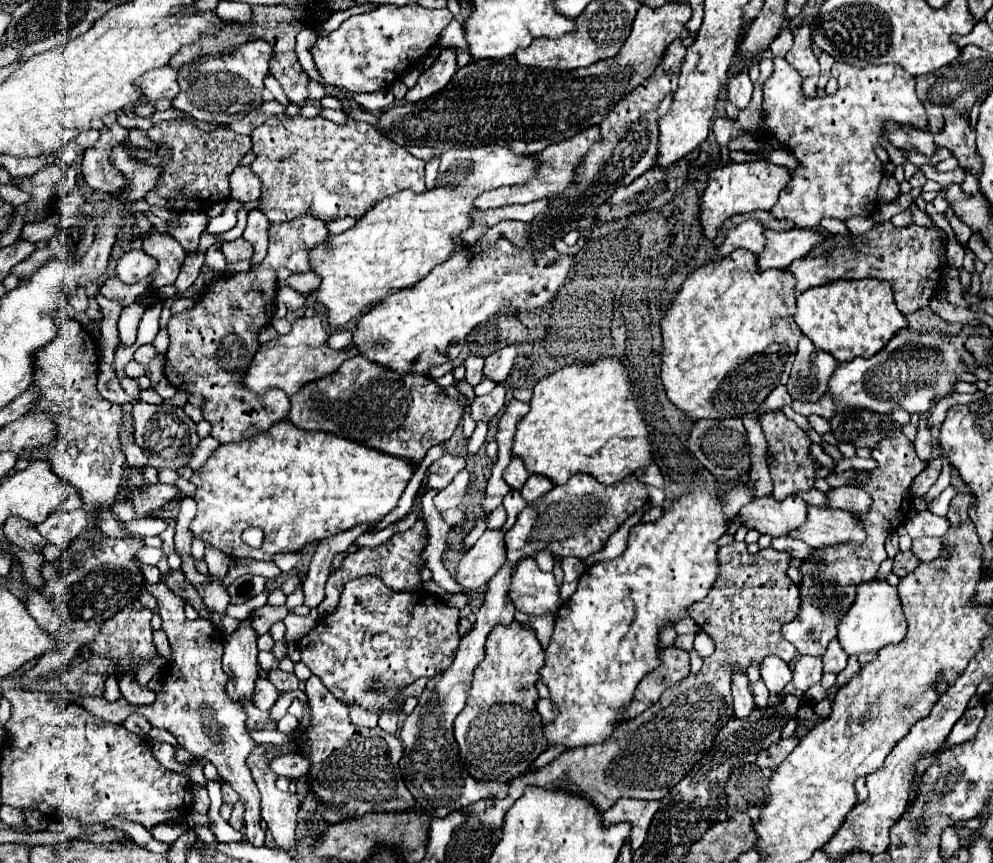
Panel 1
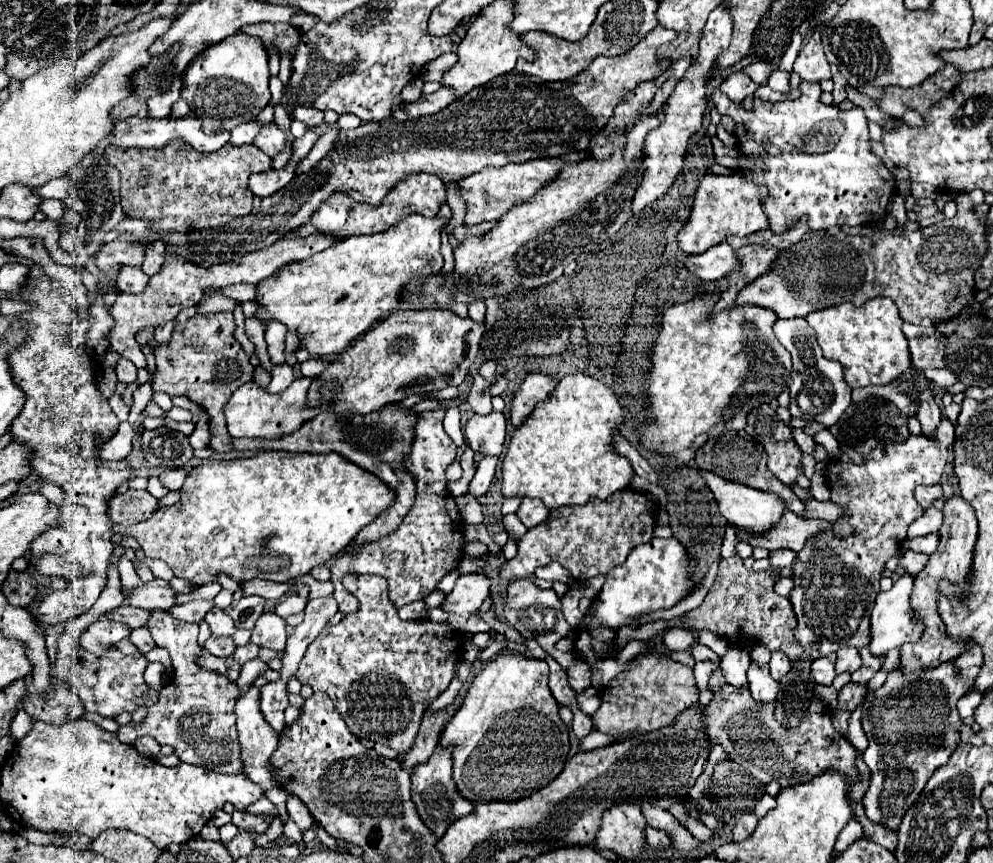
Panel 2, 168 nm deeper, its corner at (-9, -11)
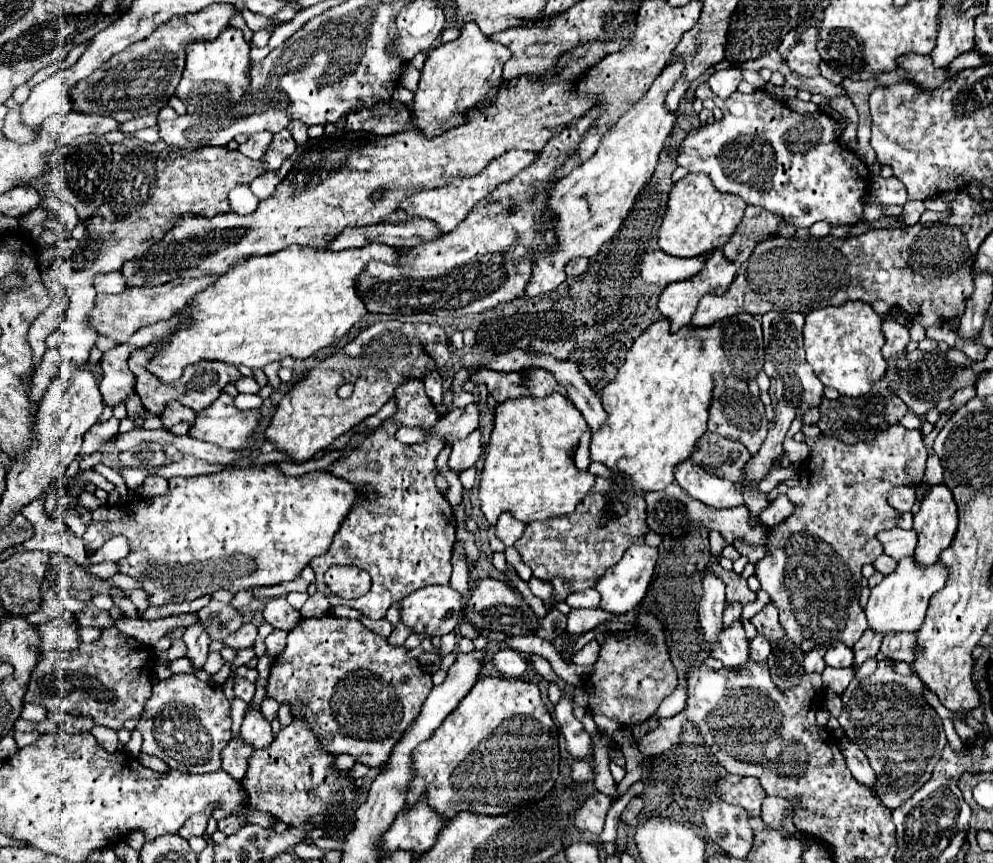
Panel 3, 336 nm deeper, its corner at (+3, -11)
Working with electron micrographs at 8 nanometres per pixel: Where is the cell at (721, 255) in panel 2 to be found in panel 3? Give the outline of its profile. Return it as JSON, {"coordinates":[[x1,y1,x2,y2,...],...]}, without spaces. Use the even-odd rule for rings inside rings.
{"coordinates":[[654,250,642,256,640,260,640,276,648,284,656,286,668,286,672,282,682,282,686,278,692,278,704,268,706,260,704,256,698,258,678,258,670,256,662,250]]}

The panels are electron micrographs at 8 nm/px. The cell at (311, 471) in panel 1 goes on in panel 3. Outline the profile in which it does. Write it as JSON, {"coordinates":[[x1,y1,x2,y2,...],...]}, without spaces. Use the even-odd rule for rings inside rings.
{"coordinates":[[266,464,266,466,256,466,256,468,226,468,218,474,210,474,210,476,198,476,198,478,170,478,168,480,168,490,162,496,152,496,152,498,132,498,124,508,130,512,130,516,126,520,116,520,116,522,90,522,82,540,88,552,96,552,98,548,102,548,102,544,106,540,110,540,112,536,126,536,128,544,130,544,130,554,116,562,118,564,118,572,126,574,138,582,142,582,142,590,148,594,148,602,150,606,164,606,164,604,172,604,172,602,186,602,188,600,196,600,202,598,204,594,212,596,218,588,228,590,228,592,240,592,240,590,248,590,248,588,258,588,258,586,274,586,286,580,294,580,304,566,310,564,312,558,322,556,328,548,330,542,334,538,334,534,338,532,340,524,344,522,346,514,350,512,350,508,354,506,354,502,358,502,358,492,350,482,344,482,336,476,332,476,330,472,310,472,302,478,290,478,284,476,276,466]]}

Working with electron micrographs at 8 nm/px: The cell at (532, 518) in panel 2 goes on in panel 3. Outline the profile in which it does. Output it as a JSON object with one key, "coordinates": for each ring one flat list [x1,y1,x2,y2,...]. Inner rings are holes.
{"coordinates":[[502,514,498,524,496,524,496,536,506,544,506,546,514,546,514,542,522,536,524,532,524,524,518,522,516,518,512,518,512,514]]}

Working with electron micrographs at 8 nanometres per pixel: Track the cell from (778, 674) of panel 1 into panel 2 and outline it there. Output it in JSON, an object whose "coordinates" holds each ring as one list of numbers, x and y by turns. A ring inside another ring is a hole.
{"coordinates":[[772,652,772,660,770,660,770,672,772,672,772,678,776,682,780,682,788,672,790,672,790,660,784,652]]}

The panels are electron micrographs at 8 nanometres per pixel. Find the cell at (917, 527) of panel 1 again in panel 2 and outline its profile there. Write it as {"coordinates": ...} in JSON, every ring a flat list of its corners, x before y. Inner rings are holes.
{"coordinates":[[926,534,926,536,914,538,914,540,906,540,904,546,910,550,916,550,916,552,934,554,934,550,938,548,938,534]]}

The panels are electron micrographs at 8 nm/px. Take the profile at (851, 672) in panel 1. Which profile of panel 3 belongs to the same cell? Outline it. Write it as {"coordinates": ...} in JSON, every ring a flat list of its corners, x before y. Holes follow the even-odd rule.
{"coordinates":[[866,630,860,638,860,642,856,642,854,646,854,654,856,654,856,660,854,660,854,666,860,666,866,658,870,656,876,656,878,650,880,650,880,642,882,642,882,634,874,634,874,630]]}

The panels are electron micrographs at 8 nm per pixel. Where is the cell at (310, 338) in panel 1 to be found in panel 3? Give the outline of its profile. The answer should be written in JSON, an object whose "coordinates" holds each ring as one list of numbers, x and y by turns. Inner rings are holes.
{"coordinates":[[222,392,212,406,196,414,188,436,226,450,244,450,252,442,252,436,258,428,258,418,258,410,238,412,234,398]]}

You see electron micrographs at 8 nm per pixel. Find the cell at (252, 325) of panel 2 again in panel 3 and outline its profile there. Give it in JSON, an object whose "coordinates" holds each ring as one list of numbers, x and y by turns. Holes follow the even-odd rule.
{"coordinates":[[240,378,240,380,236,382,236,390,238,390,240,394,256,394,256,392,260,392,260,386,256,384,254,378]]}

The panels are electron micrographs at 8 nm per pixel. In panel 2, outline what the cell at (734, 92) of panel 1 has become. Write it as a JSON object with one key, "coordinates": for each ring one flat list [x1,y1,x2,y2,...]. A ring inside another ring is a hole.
{"coordinates":[[734,72,730,74,722,84,720,90,732,100,732,102,742,102,746,96,754,94,758,88,758,84,754,84,754,80,750,76,746,76,744,72]]}

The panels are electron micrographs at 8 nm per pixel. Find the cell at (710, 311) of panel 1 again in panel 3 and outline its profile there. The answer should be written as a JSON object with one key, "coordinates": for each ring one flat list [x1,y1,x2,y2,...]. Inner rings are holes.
{"coordinates":[[750,314,730,316,712,324,710,328,682,328,676,334,668,330,668,320,660,318,654,322,646,332,642,332,634,344,630,346,624,364,618,370,618,376,600,392,602,406,608,414,606,422,592,434,590,442,590,462,602,462,614,474,612,484,614,490,610,492,610,502,606,504,606,516,600,524,606,524,614,514,626,514,626,506,620,500,618,492,624,492,624,486,634,486,634,490,650,492,650,490,664,490,668,484,674,482,674,466,682,460,690,458,694,450,694,442,706,432,708,408,712,400,714,372,732,374,740,380,756,380,756,374,764,366,764,342,762,342,762,326,760,320]]}

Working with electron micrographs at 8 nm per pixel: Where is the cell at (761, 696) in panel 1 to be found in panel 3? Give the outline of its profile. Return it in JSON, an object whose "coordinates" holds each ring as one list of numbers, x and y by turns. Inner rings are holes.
{"coordinates":[[732,622,722,628,722,638,718,638,718,646,710,652,712,658,724,662,724,668,740,668,748,660,748,638,740,622]]}

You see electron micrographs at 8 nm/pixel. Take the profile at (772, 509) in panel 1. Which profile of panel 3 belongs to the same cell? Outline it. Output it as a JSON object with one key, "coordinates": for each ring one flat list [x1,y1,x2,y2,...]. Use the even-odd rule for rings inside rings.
{"coordinates":[[690,458,674,468,676,482,706,506,742,506,742,494,734,488,730,480,710,476]]}

